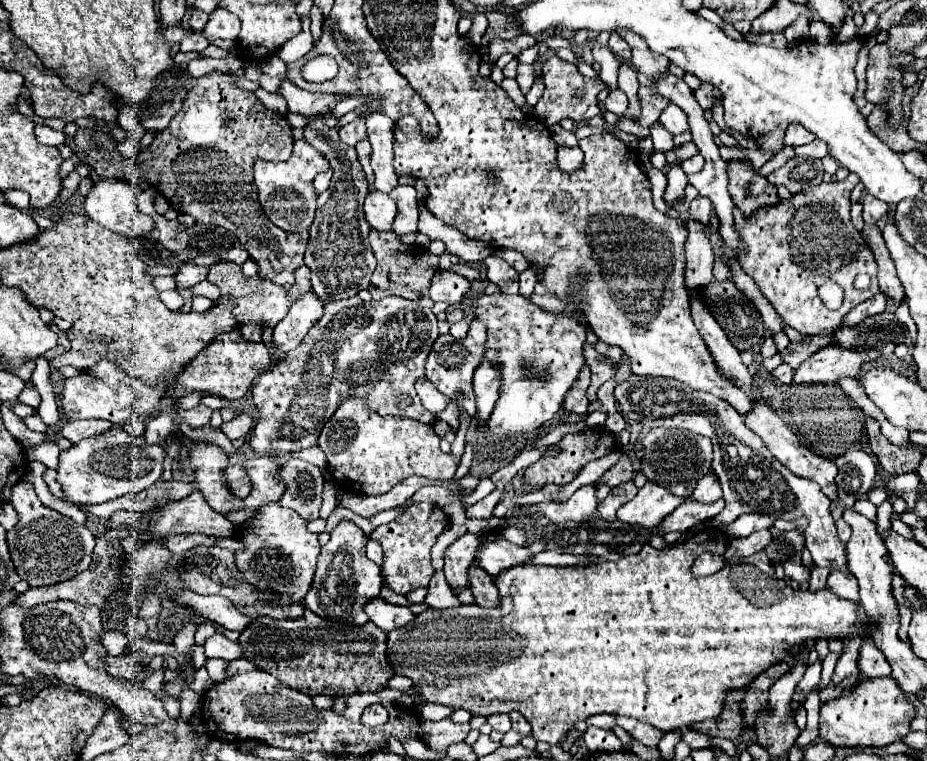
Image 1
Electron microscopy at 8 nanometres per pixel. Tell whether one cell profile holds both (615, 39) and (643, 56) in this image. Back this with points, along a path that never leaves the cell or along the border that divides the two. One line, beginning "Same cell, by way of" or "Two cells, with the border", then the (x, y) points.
Two cells, with the border (617, 31), (628, 42), (628, 45), (631, 47), (632, 54), (630, 63)

